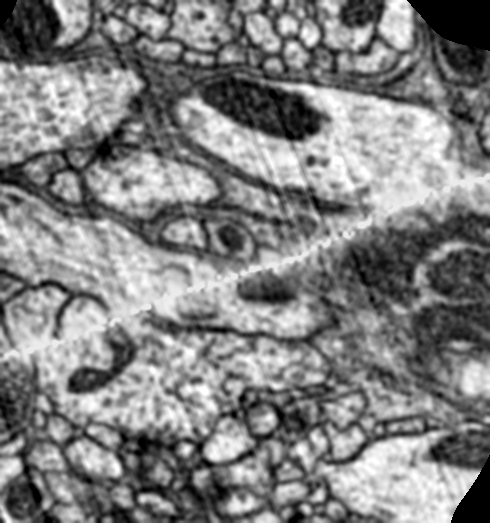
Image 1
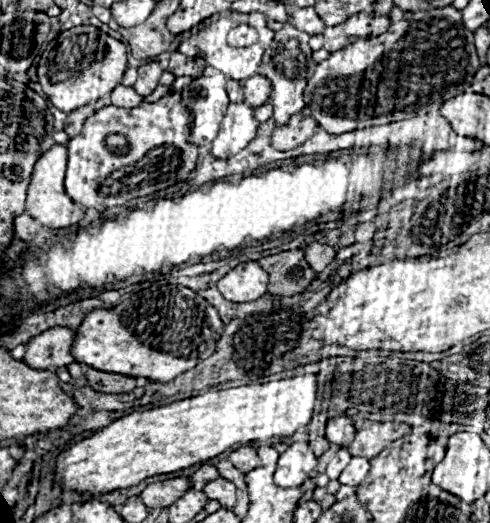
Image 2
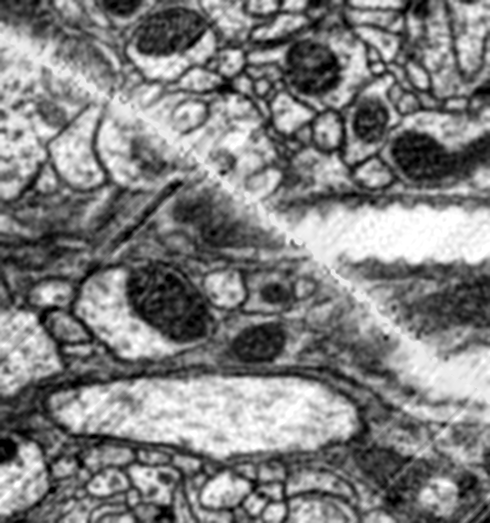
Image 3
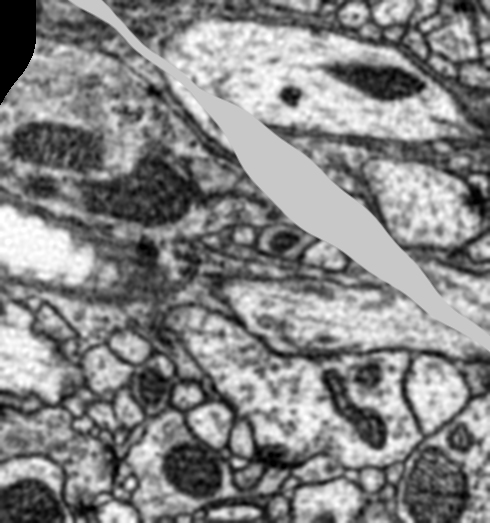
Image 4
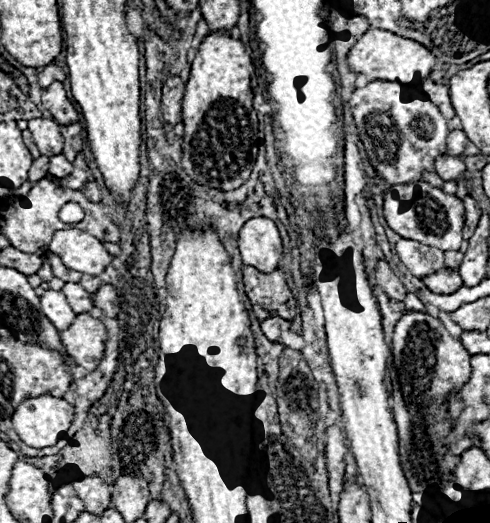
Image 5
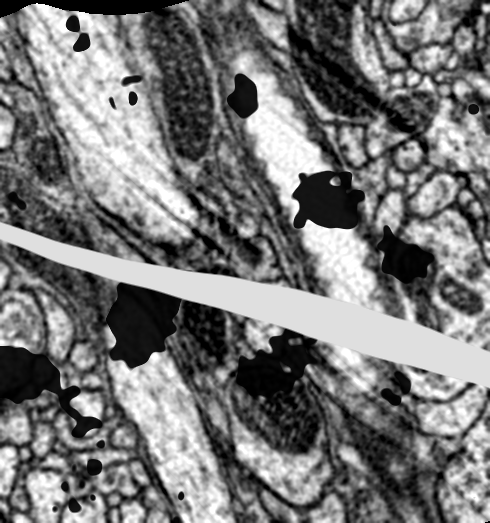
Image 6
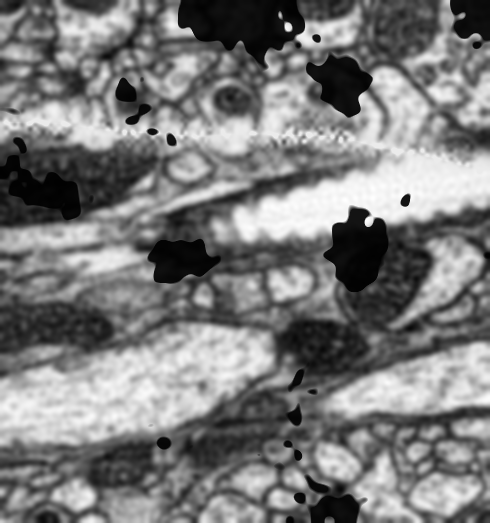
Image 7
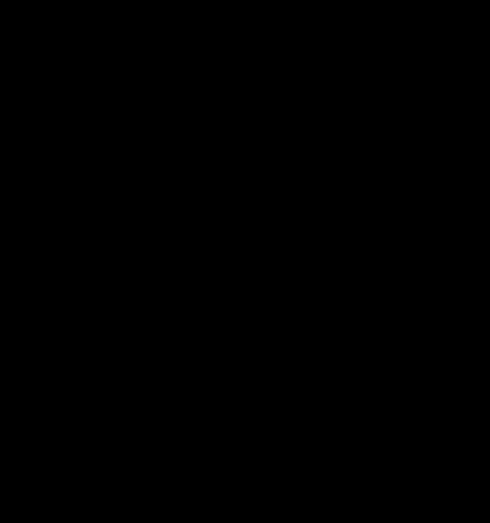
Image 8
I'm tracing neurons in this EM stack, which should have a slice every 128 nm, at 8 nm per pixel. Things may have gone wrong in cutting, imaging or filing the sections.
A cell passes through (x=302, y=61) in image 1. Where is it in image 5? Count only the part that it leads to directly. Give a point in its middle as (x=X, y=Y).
(x=106, y=299)

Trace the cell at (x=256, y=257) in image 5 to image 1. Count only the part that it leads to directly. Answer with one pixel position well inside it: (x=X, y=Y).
(x=184, y=230)

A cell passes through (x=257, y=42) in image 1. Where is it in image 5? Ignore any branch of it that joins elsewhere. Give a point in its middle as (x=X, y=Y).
(x=79, y=251)

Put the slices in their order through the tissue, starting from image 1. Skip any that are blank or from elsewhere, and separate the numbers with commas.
1, 4, 3, 6, 2, 7, 5

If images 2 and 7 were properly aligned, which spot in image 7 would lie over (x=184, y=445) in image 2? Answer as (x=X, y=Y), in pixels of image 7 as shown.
(x=426, y=400)

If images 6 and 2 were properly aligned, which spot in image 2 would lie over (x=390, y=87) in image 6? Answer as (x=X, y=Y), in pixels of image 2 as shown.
(x=324, y=63)

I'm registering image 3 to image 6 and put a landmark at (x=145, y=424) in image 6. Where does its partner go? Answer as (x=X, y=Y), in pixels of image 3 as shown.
(x=188, y=432)

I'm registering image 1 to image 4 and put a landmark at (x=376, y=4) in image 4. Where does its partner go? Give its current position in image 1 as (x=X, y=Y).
(x=278, y=42)

